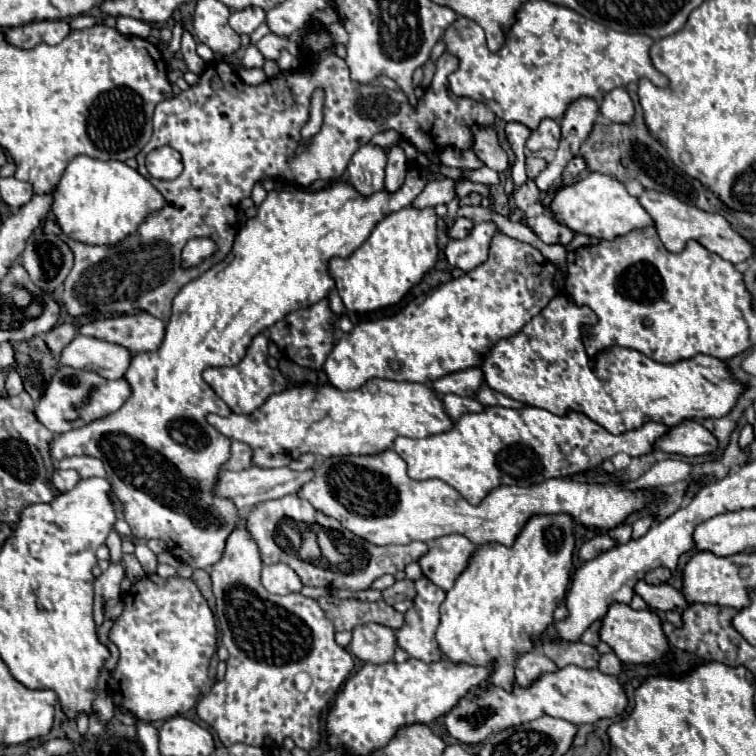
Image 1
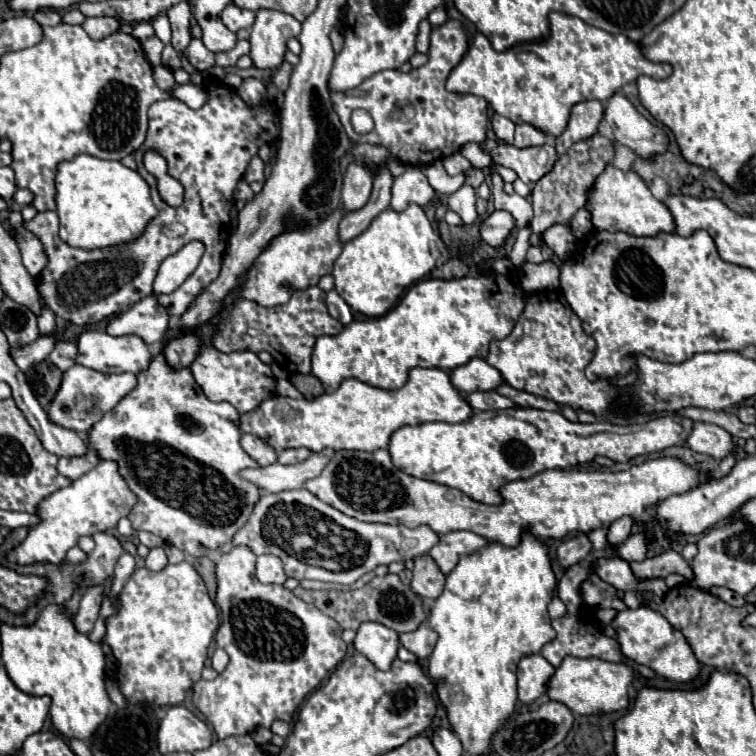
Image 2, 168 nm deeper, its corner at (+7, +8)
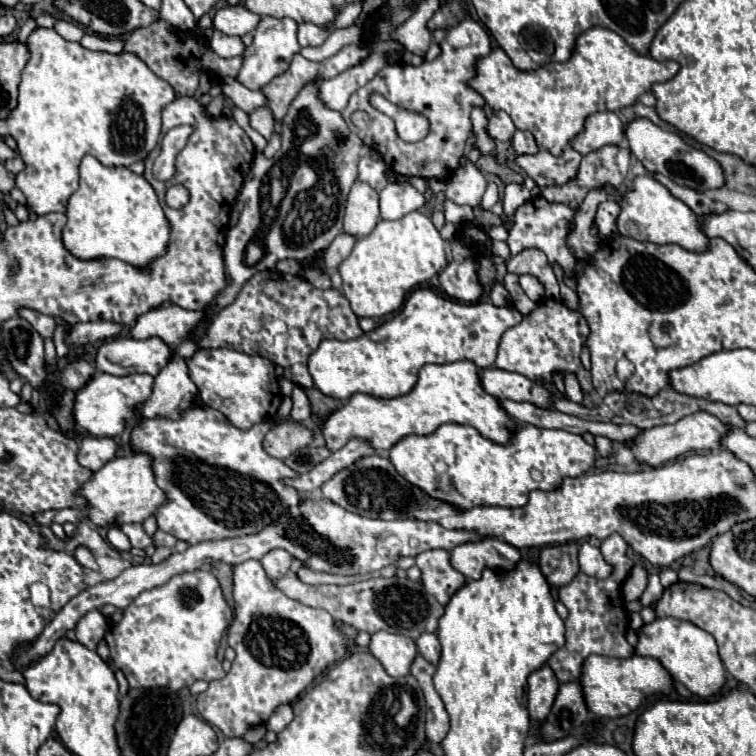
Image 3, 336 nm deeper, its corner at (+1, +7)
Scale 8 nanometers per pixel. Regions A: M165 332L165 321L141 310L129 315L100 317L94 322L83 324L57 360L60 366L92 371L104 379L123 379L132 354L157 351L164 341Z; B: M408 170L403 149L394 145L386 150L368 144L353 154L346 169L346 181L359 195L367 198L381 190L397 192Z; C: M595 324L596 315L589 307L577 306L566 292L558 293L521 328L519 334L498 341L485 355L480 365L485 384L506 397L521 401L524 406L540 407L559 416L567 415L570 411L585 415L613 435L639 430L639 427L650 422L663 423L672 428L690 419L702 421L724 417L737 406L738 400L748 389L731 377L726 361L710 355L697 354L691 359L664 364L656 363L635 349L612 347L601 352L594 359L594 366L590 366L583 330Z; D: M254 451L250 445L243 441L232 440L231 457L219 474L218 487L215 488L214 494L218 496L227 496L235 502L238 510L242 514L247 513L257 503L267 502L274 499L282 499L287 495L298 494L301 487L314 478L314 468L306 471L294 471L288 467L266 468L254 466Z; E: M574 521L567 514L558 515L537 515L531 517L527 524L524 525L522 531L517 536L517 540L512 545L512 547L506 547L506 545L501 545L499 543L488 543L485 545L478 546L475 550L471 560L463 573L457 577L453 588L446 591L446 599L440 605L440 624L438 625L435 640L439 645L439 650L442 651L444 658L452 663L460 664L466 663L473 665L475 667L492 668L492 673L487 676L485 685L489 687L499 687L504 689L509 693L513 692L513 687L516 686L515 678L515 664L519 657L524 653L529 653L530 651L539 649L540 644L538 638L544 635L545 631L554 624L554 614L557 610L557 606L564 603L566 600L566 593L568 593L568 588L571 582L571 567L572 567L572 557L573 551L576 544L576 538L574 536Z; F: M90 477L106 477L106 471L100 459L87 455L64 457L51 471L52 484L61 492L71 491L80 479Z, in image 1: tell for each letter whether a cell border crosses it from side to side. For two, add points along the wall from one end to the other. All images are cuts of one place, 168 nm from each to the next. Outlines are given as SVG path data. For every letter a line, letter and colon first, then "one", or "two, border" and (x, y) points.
A: two, border (77, 332), (121, 344), (132, 353)
B: two, border (387, 150), (383, 179), (384, 189)
C: one
D: two, border (253, 466), (241, 470), (225, 469)
E: one
F: two, border (56, 466), (64, 469), (73, 469), (82, 478)

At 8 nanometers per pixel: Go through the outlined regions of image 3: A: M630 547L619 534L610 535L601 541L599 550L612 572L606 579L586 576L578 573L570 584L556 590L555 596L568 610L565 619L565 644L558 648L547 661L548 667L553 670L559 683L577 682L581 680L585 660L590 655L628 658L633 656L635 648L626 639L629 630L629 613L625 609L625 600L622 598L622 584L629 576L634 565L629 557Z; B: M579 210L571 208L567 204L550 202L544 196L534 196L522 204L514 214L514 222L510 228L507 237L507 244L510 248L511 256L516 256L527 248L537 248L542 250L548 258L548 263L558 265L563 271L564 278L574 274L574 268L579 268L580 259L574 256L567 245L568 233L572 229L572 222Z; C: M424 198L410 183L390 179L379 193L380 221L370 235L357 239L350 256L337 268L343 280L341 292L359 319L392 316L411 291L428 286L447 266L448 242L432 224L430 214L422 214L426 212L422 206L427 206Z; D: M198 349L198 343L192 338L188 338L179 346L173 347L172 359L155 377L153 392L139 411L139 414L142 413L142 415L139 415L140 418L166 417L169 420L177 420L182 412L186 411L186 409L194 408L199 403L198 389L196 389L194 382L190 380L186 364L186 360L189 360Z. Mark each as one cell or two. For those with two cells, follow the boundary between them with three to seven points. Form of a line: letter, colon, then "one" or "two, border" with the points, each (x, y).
A: one
B: one
C: two, border (423, 210), (410, 211), (395, 220), (380, 219)
D: one

